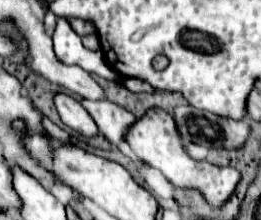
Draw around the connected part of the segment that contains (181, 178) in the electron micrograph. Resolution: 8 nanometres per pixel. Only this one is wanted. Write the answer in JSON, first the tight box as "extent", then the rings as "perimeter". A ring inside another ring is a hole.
{"extent":[125,108,239,204],"perimeter":[[[151,108],[145,112],[145,116],[141,116],[135,124],[131,124],[127,128],[125,134],[125,142],[129,144],[129,148],[135,152],[135,156],[147,164],[151,164],[153,168],[157,168],[171,184],[175,186],[187,186],[187,188],[197,188],[201,190],[201,194],[213,204],[223,204],[231,192],[235,190],[235,184],[239,182],[239,172],[235,168],[221,168],[221,166],[213,166],[209,162],[201,162],[201,160],[193,160],[185,150],[183,144],[179,140],[177,128],[173,118],[161,110],[161,108]]]}

